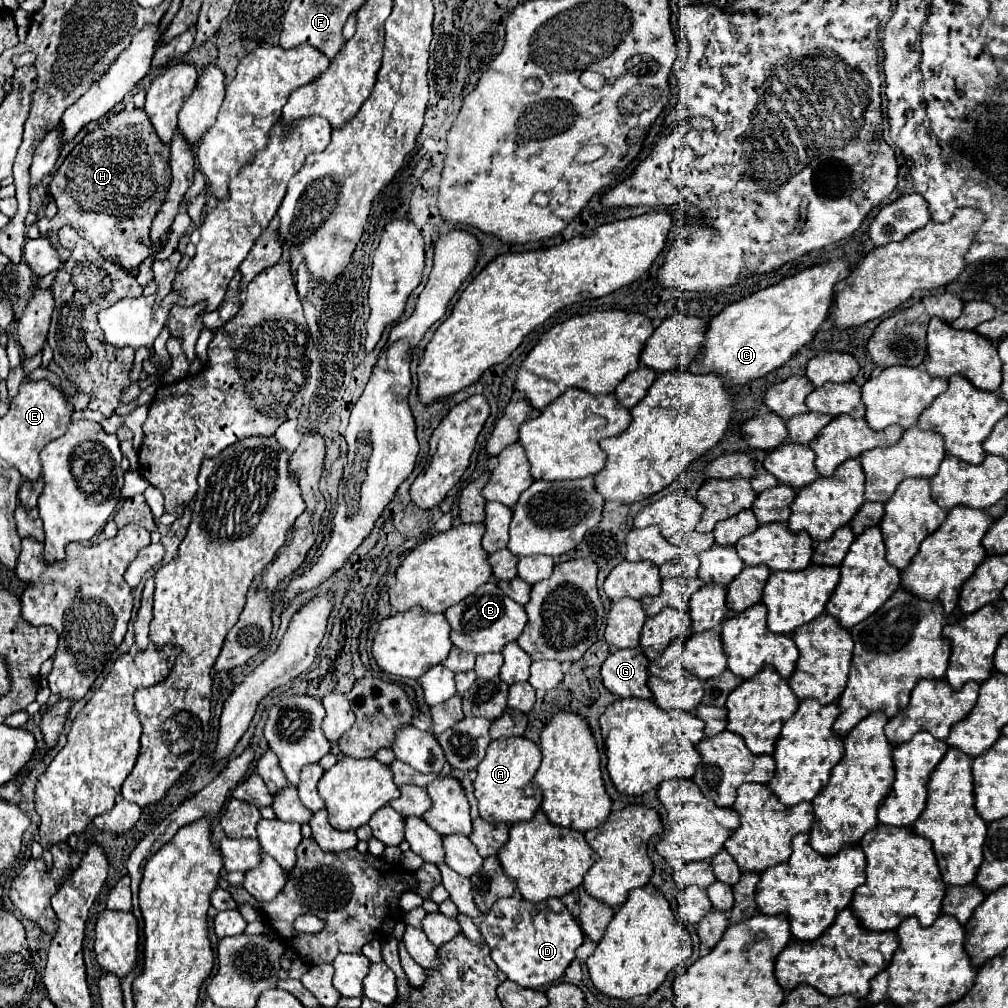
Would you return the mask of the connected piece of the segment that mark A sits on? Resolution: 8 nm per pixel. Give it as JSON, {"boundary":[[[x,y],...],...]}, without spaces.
{"boundary":[[[527,737],[495,739],[487,747],[487,755],[477,765],[477,779],[473,781],[475,797],[479,799],[479,813],[489,823],[519,823],[529,821],[541,807],[541,789],[531,785],[535,771],[541,763],[541,751],[537,743]]]}

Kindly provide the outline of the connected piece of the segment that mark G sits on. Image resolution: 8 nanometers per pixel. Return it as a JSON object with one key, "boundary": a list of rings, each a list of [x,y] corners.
{"boundary":[[[641,647],[617,649],[605,659],[601,667],[601,681],[619,697],[653,699],[653,691],[649,691],[647,685],[649,665],[651,661],[645,657]]]}

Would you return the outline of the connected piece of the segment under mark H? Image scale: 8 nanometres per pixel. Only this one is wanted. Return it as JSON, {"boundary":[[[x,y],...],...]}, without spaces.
{"boundary":[[[119,111],[107,117],[99,129],[87,133],[53,175],[49,191],[57,203],[57,215],[53,219],[41,217],[37,221],[39,231],[41,235],[49,233],[49,241],[57,247],[61,263],[65,263],[71,253],[57,243],[57,231],[63,225],[71,225],[103,259],[111,261],[117,257],[123,269],[133,269],[145,255],[151,255],[149,227],[165,201],[169,175],[169,145],[157,139],[145,111]]]}

